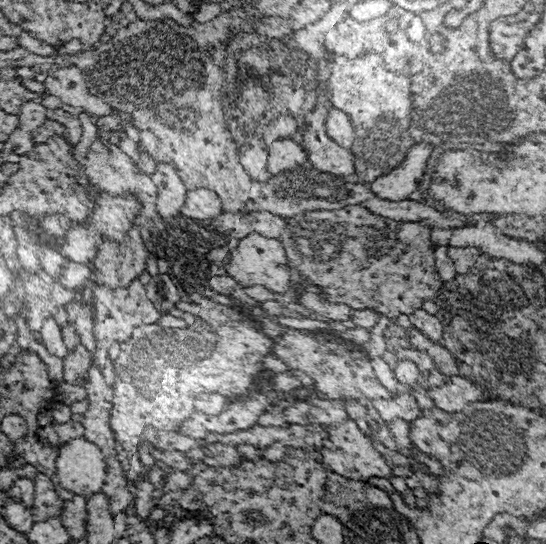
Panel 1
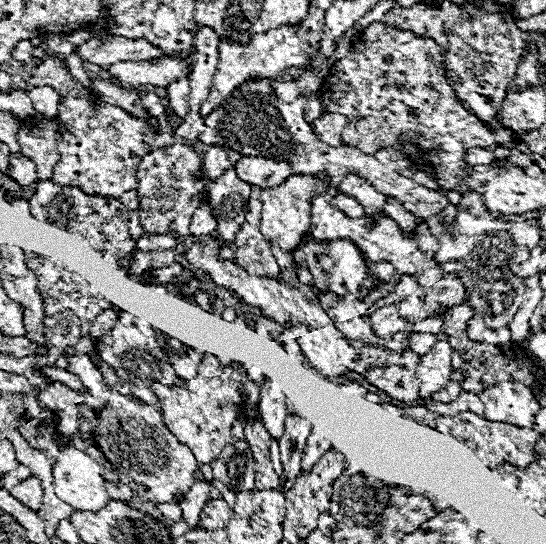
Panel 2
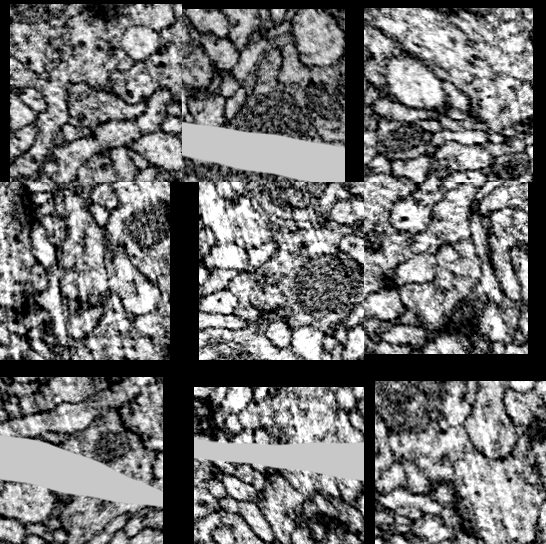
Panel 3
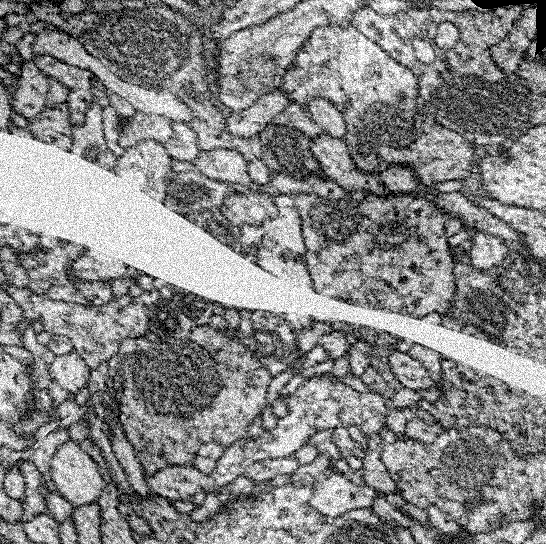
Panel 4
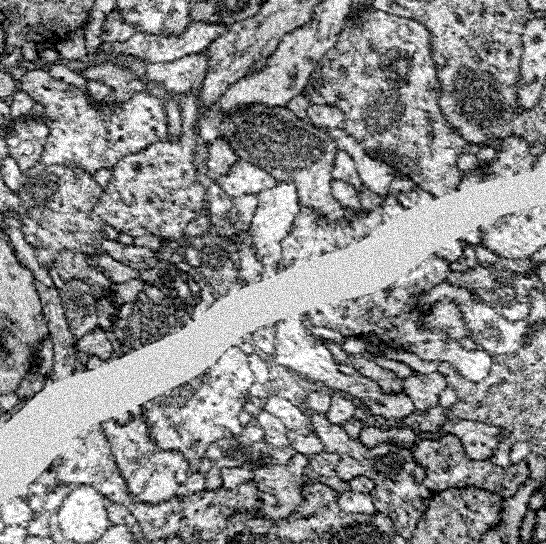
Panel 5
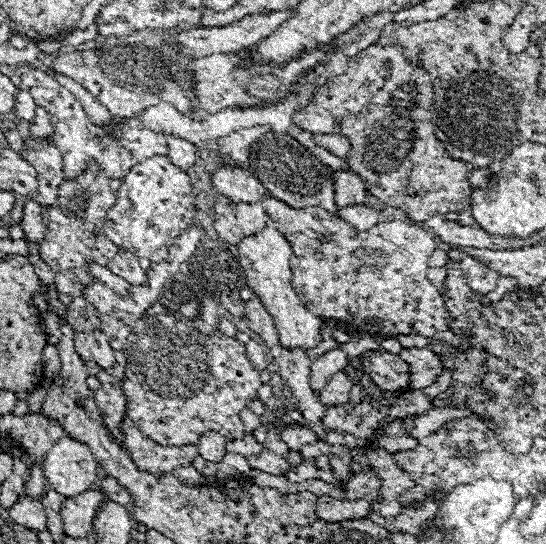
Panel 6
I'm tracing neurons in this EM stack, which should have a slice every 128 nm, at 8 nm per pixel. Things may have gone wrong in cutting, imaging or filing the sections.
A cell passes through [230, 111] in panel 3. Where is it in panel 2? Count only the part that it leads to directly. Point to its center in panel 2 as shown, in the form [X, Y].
[504, 249]

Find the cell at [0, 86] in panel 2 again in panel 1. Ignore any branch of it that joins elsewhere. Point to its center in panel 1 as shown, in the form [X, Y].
[8, 94]

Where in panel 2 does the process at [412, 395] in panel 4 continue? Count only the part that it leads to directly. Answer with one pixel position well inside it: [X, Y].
[450, 394]

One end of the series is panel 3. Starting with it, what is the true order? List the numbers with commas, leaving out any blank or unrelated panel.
3, 1, 4, 6, 5, 2

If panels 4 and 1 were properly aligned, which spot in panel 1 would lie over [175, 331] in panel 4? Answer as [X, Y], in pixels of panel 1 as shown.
[172, 315]

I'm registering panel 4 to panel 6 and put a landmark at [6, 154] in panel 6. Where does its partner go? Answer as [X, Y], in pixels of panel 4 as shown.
[9, 117]

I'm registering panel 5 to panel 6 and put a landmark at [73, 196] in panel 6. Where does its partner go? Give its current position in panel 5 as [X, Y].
[58, 169]

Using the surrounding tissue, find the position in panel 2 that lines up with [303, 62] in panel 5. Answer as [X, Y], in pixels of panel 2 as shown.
[311, 76]

